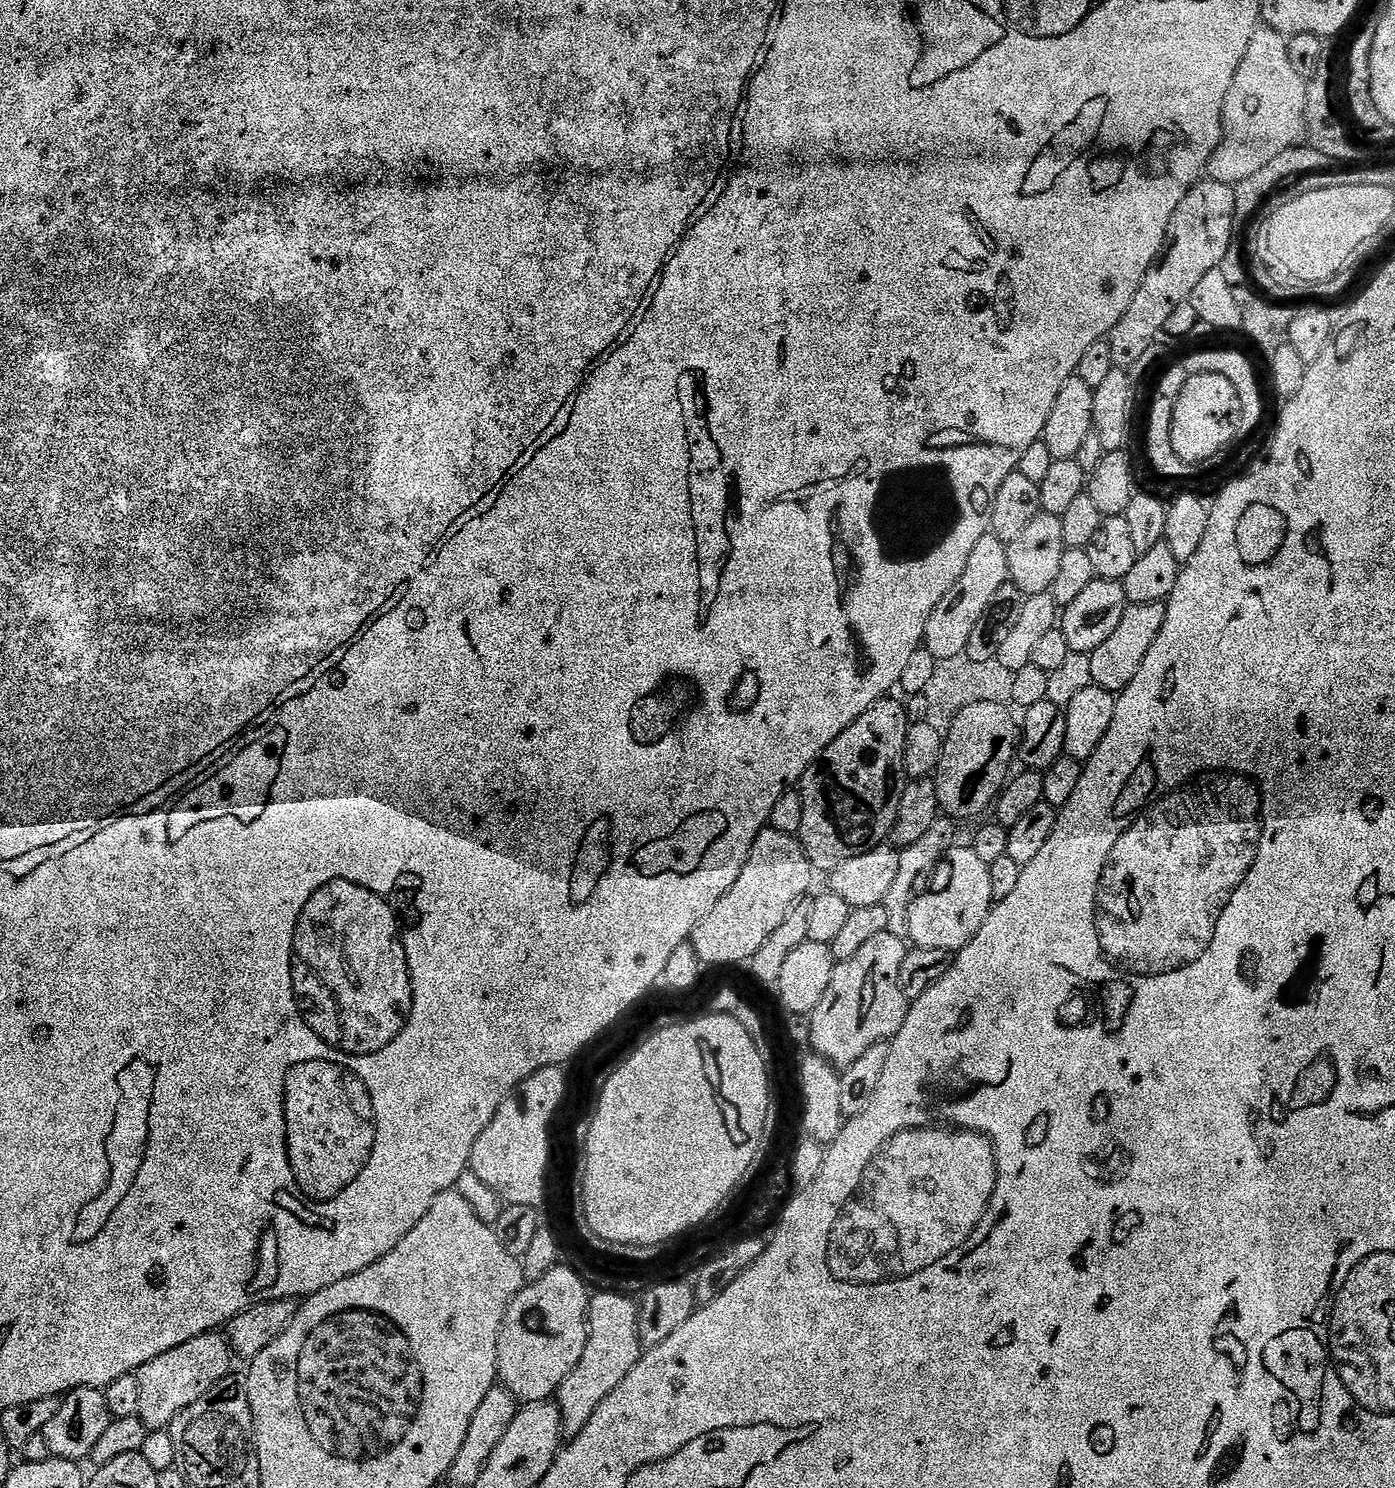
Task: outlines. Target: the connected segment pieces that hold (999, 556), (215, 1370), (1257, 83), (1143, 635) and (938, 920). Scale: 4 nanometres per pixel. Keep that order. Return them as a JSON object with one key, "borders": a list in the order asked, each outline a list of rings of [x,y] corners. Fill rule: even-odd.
{"borders":[[[[991,534],[978,538],[970,559],[966,561],[966,570],[962,570],[958,582],[954,582],[954,586],[950,586],[950,590],[942,594],[942,602],[934,606],[926,622],[923,647],[927,648],[930,654],[934,654],[936,661],[956,655],[956,652],[964,647],[964,641],[970,641],[971,632],[978,627],[982,614],[986,614],[986,606],[990,606],[995,592],[1009,583],[1009,570],[1008,545]]],[[[207,1332],[143,1364],[134,1373],[138,1378],[138,1391],[142,1394],[142,1399],[138,1401],[141,1422],[149,1430],[167,1429],[178,1413],[198,1402],[202,1394],[206,1394],[223,1376],[233,1371],[232,1360],[234,1353],[227,1339],[216,1332]]],[[[1267,26],[1257,28],[1242,66],[1230,82],[1230,94],[1226,94],[1224,103],[1224,132],[1208,162],[1207,175],[1234,186],[1262,170],[1282,150],[1297,147],[1304,136],[1307,89],[1306,81],[1292,69],[1286,37]]],[[[1162,600],[1129,604],[1124,609],[1122,618],[1118,626],[1114,626],[1110,638],[1106,638],[1102,646],[1098,646],[1090,653],[1090,674],[1095,687],[1119,694],[1126,686],[1130,686],[1130,682],[1134,682],[1134,674],[1138,674],[1138,666],[1146,662],[1146,654],[1150,654],[1150,646],[1154,646],[1154,638],[1158,638],[1158,630],[1162,630],[1162,622],[1166,622],[1167,609],[1167,603]]],[[[971,846],[960,847],[952,847],[940,861],[936,889],[921,891],[912,897],[912,905],[908,907],[907,939],[915,947],[955,954],[968,945],[978,930],[982,930],[982,922],[986,922],[992,913],[994,901],[990,894],[988,864],[974,854]]]]}

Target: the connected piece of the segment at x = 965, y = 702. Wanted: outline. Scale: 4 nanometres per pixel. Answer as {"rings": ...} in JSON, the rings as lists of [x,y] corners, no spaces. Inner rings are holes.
{"rings":[[[965,660],[939,664],[934,670],[934,678],[930,678],[930,686],[926,686],[924,697],[930,702],[928,720],[936,720],[936,728],[940,728],[944,735],[943,740],[950,740],[955,729],[956,722],[968,708],[980,705],[980,702],[992,702],[992,700],[1006,700],[1010,697],[1010,686],[1012,685],[1012,673],[1006,670],[997,660],[991,660],[988,666],[972,666]]]}

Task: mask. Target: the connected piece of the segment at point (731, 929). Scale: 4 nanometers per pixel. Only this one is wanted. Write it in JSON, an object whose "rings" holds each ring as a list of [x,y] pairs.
{"rings":[[[770,826],[764,827],[758,838],[754,838],[754,846],[742,866],[742,874],[738,874],[738,882],[718,898],[714,910],[710,910],[710,914],[706,914],[692,931],[690,943],[701,965],[743,965],[751,960],[754,954],[758,954],[762,942],[782,926],[792,907],[809,895],[812,876],[812,863],[806,858],[799,839]]]}

